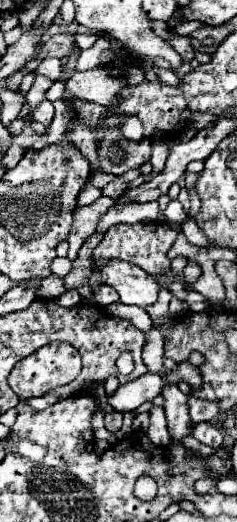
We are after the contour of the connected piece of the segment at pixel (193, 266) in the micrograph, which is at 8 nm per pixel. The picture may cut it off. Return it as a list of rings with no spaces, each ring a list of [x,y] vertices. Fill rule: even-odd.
[[[188,260],[188,264],[186,264],[186,268],[182,270],[182,274],[184,274],[184,280],[186,280],[188,284],[194,284],[194,282],[200,278],[200,274],[202,274],[202,268],[200,268],[196,262]]]

